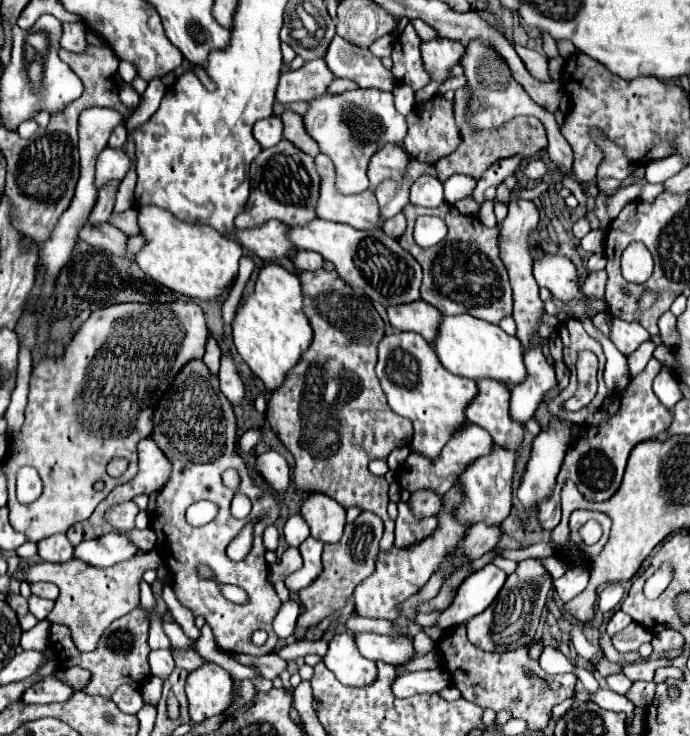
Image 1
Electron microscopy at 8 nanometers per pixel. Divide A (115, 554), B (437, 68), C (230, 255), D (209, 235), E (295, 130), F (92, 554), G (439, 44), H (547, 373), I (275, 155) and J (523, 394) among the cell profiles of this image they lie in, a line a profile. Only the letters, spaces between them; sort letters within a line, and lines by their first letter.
A F
B G
C D
E
H J
I

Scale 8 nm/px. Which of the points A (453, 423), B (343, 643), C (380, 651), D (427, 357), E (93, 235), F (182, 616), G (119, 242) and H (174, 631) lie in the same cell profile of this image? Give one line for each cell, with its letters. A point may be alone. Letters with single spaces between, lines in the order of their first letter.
A D
B
C
E G
F
H

